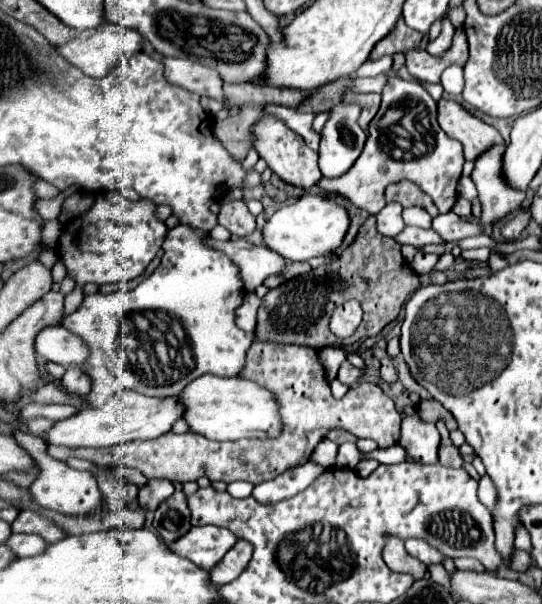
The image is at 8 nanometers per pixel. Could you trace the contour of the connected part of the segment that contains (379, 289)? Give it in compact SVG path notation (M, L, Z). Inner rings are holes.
M370 216L360 228L354 244L346 248L338 260L300 276L296 282L284 282L262 298L262 306L258 310L256 340L310 344L312 348L324 348L330 344L348 346L364 336L376 336L386 324L390 324L418 286L420 278L404 260L400 244L380 236L376 230L376 218ZM352 298L360 302L364 318L352 338L340 340L328 330L328 322L334 308Z

